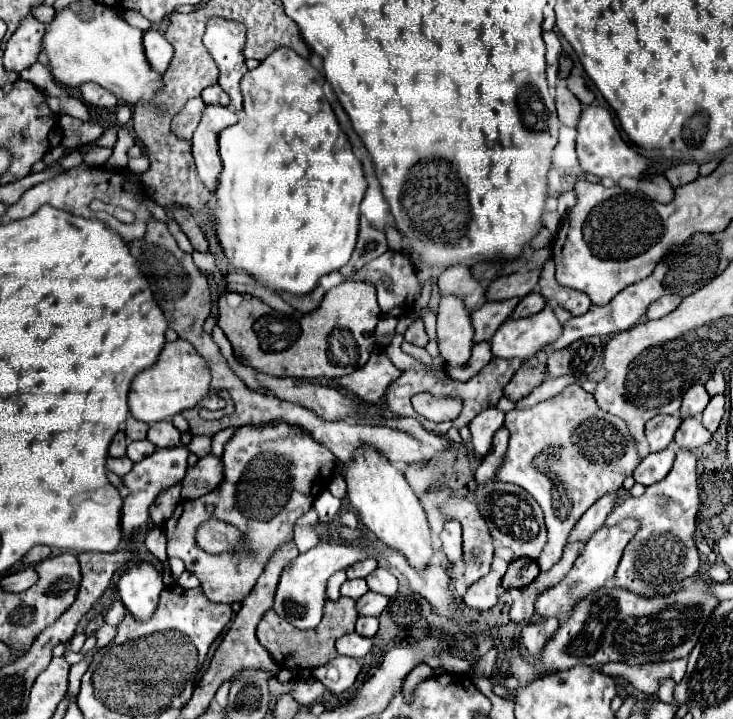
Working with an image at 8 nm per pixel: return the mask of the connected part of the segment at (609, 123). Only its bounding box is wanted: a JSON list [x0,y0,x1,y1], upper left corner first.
[576,105,648,181]

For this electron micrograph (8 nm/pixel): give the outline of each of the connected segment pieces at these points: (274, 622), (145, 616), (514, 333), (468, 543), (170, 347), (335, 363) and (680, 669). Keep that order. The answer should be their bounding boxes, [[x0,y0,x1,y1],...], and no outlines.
[[258,597,358,669],[118,563,162,621],[490,305,562,359],[440,497,494,585],[128,339,210,423],[218,281,380,379],[598,659,686,695]]

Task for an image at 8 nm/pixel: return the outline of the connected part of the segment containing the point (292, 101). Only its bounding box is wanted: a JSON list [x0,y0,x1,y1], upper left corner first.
[214,49,366,295]

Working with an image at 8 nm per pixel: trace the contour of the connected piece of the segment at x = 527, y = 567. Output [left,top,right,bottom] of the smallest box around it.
[502,559,538,589]

